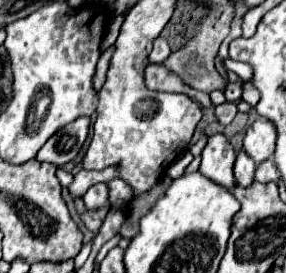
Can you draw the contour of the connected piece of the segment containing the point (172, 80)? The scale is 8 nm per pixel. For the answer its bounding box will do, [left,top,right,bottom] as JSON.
[144,65,214,107]

